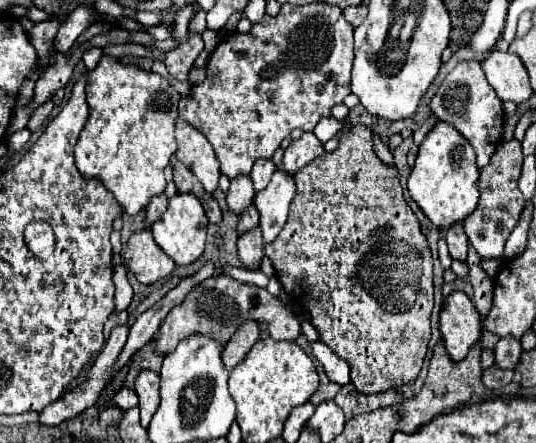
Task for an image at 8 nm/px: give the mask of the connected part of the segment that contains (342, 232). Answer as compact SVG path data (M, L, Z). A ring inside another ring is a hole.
M354 125L350 129L350 133L346 137L342 137L342 141L334 153L324 153L324 157L318 157L316 161L312 161L312 165L308 165L308 169L300 169L300 173L294 175L294 181L296 181L296 195L290 203L288 221L286 221L284 229L280 231L280 235L264 247L264 253L270 257L282 289L290 295L292 303L310 317L310 323L318 331L320 341L324 345L328 345L340 359L348 361L348 365L352 369L352 385L360 393L376 395L376 393L384 393L388 389L412 383L422 369L422 363L426 357L426 347L430 341L430 315L432 315L432 307L434 307L432 255L430 255L430 247L426 243L426 235L422 233L420 221L404 199L398 169L394 165L386 165L378 159L378 155L370 147L370 129L364 125Z

